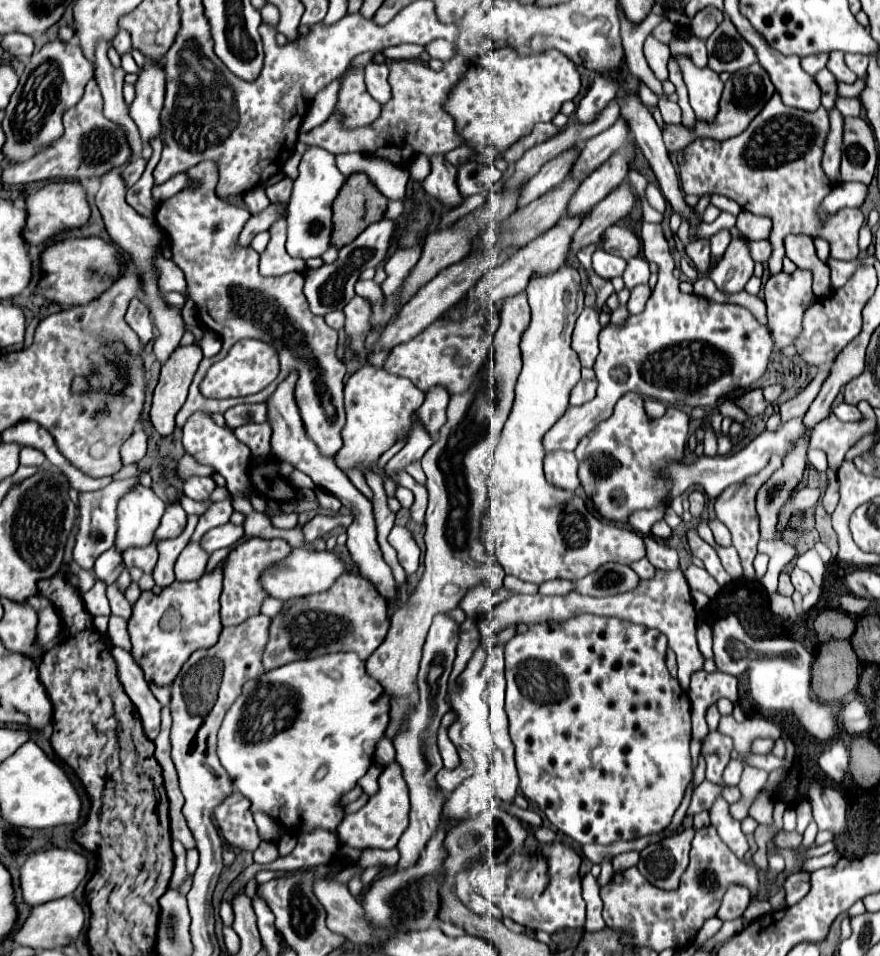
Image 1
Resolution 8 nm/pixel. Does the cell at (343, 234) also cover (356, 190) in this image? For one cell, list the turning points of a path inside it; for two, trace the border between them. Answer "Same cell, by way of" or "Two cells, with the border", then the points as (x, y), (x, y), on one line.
Same cell, by way of (357, 212)

